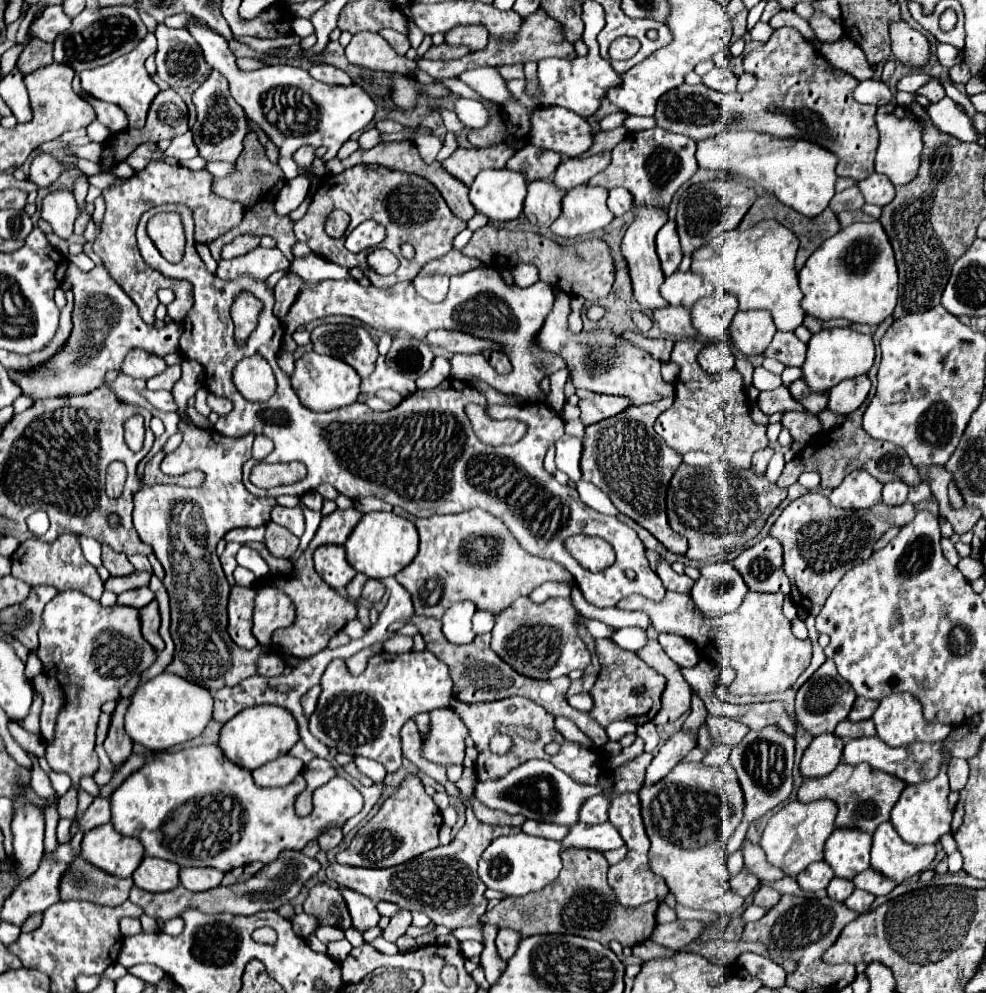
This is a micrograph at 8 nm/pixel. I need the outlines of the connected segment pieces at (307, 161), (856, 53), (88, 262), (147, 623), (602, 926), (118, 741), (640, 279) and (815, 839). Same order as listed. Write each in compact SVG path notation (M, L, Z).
M301 146L297 152L295 152L295 158L299 158L299 166L303 170L307 170L315 158L315 148L313 146Z
M846 39L843 42L833 42L833 44L821 44L815 46L833 66L839 70L845 70L847 74L855 76L857 80L867 80L873 78L875 66L867 62L863 50L853 40Z
M84 253L68 255L67 259L73 262L79 269L84 272L88 272L95 267L95 263Z
M157 600L149 602L149 606L141 608L139 610L139 616L141 616L141 626L143 626L143 636L145 640L157 650L161 652L165 648L165 642L163 638L159 636L159 608L157 608Z
M563 850L561 858L563 858L563 870L559 872L557 880L553 880L549 886L545 886L543 890L537 890L533 894L525 894L519 898L509 896L509 898L501 900L493 910L489 910L485 914L485 920L489 924L495 924L497 928L517 930L523 934L523 938L535 936L535 934L577 934L577 936L591 938L591 940L597 940L603 944L617 940L617 942L621 942L621 946L629 946L629 948L651 938L651 934L655 930L655 912L657 912L659 902L647 902L637 908L623 908L607 884L607 860L597 850Z
M123 698L123 702L117 704L117 708L115 708L115 712L113 712L111 728L109 728L107 740L105 740L105 744L103 744L107 756L109 756L111 762L113 762L113 768L119 766L121 762L125 762L125 758L129 758L129 754L133 752L133 740L129 738L129 734L127 734L125 728L123 728L123 718L125 718L127 708L129 708L129 700Z
M635 206L635 222L629 226L629 230L625 232L623 244L621 244L621 252L629 264L629 274L633 280L633 292L635 292L635 300L649 310L657 310L667 306L667 300L659 294L659 286L663 284L665 276L661 272L661 264L655 252L655 234L659 232L659 228L667 222L667 212L665 210L653 210L653 206Z
M799 800L789 802L777 814L771 816L763 832L761 848L765 850L767 860L793 878L809 864L823 860L823 846L831 836L831 832L835 830L835 816L837 816L837 806L835 802L829 800L809 802L809 804L803 804Z

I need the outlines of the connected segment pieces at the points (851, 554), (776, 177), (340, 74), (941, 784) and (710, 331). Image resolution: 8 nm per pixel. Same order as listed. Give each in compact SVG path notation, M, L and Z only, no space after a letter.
M807 492L793 500L771 528L771 536L777 538L785 550L783 568L791 580L791 600L811 616L817 616L843 574L865 562L873 554L875 542L891 526L895 526L891 506L883 502L865 510L843 510L819 492Z
M725 132L697 142L697 162L707 170L729 170L753 180L785 206L803 216L821 214L835 194L837 156L813 142L797 138L775 138L759 132Z
M325 64L325 66L311 66L309 68L309 76L319 80L319 82L325 82L325 84L343 84L343 86L347 86L347 84L353 82L346 72L335 68L335 66L329 66L329 64Z
M945 766L941 768L937 778L907 786L891 812L891 822L893 822L895 830L899 832L899 836L909 844L927 844L925 840L933 840L933 844L935 844L943 834L949 834L951 818L953 818L953 812L949 810L949 802L947 802L949 792L951 790L949 790Z
M729 294L725 298L705 296L699 302L695 302L691 308L693 326L699 334L703 334L711 340L721 340L727 336L727 328L737 310L739 308L737 308L735 294Z

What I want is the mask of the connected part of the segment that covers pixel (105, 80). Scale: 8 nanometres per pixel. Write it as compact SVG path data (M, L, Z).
M149 34L133 52L129 52L129 54L125 54L125 56L119 56L119 58L113 60L111 64L105 64L105 66L99 66L99 68L93 68L93 70L79 72L83 90L85 90L87 94L91 94L93 98L103 100L103 102L117 104L117 106L121 106L121 108L127 112L129 128L141 130L141 128L145 126L145 118L147 118L149 104L151 104L153 98L159 94L159 86L151 80L151 76L149 76L147 70L145 70L145 60L155 52L155 46L157 46L155 36Z

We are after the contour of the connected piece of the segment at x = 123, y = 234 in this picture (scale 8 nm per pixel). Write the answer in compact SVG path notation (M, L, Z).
M153 162L145 170L137 172L133 178L129 178L121 184L115 184L111 188L105 188L101 192L101 196L105 200L105 218L101 224L99 238L93 242L93 250L103 260L103 266L109 272L109 276L137 304L141 318L151 326L155 322L155 308L159 306L159 300L155 294L159 288L171 288L175 292L175 308L169 308L169 316L175 322L181 322L183 316L187 314L187 310L193 306L193 292L191 292L189 282L163 276L161 272L149 268L149 264L141 258L141 252L137 248L137 240L135 240L137 222L143 216L143 212L147 212L159 204L181 202L193 210L195 242L205 242L205 244L213 242L215 238L229 232L233 226L241 224L245 208L239 202L231 202L231 200L215 196L211 192L211 180L213 180L213 176L205 170L193 172L179 164L169 166L165 162Z

